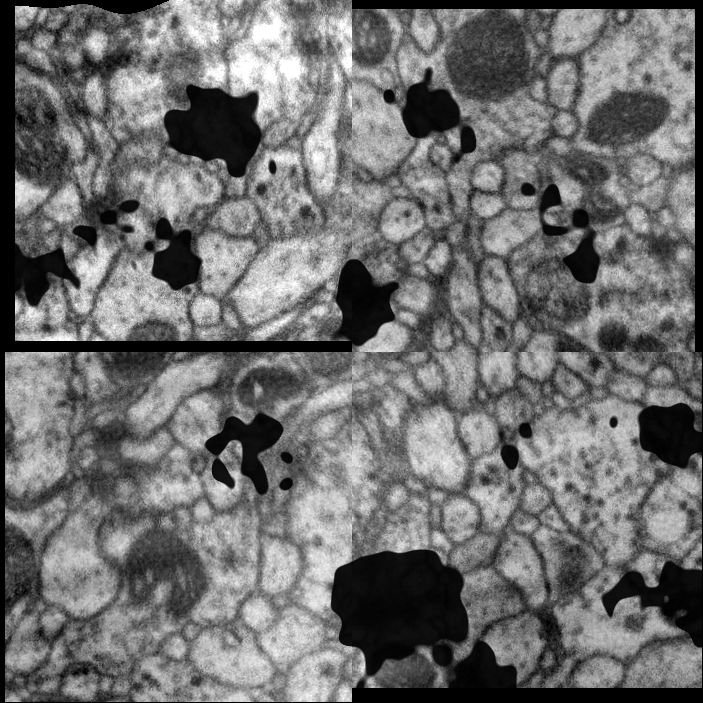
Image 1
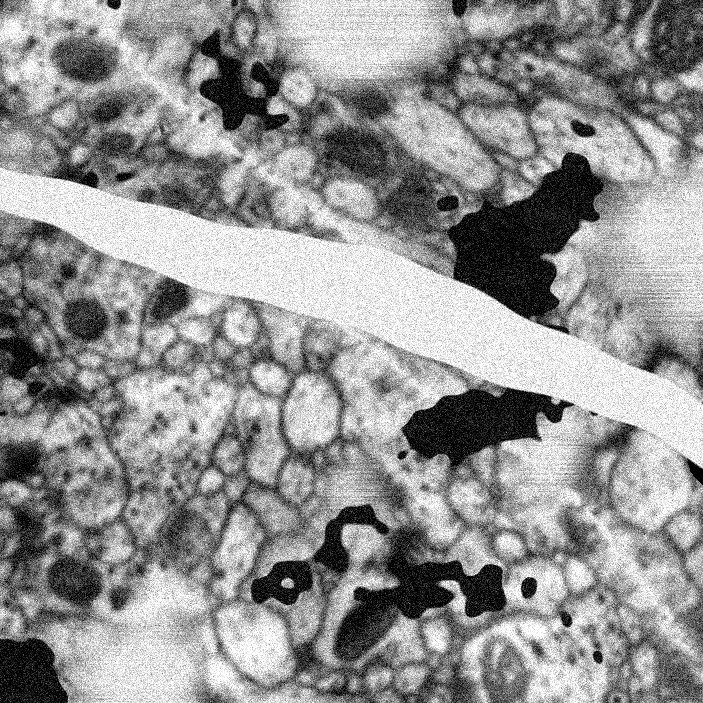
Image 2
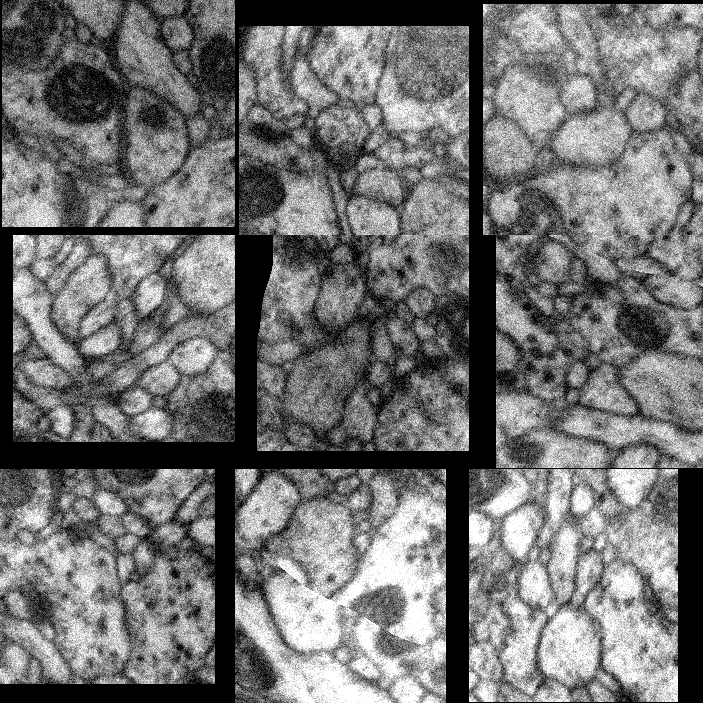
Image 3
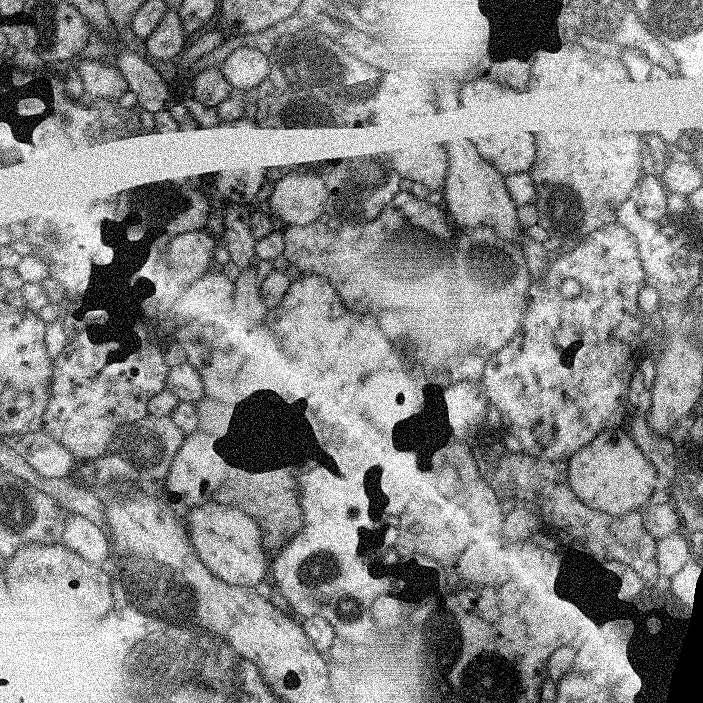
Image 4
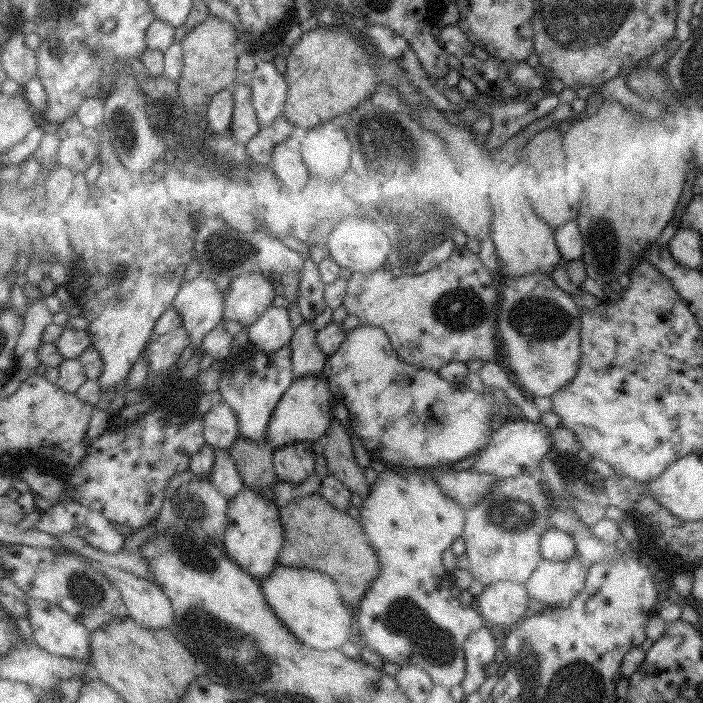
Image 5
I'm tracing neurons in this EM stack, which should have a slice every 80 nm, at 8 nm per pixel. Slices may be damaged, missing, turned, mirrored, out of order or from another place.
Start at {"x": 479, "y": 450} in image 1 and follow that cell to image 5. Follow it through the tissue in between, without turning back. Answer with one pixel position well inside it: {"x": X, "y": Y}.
{"x": 271, "y": 332}

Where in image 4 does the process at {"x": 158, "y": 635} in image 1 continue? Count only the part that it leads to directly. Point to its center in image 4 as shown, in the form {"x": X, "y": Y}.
{"x": 595, "y": 537}

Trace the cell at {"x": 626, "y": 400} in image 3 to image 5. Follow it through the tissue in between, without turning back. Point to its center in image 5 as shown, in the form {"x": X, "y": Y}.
{"x": 55, "y": 630}

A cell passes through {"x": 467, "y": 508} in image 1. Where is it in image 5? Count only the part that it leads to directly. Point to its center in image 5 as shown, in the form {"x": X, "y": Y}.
{"x": 296, "y": 462}

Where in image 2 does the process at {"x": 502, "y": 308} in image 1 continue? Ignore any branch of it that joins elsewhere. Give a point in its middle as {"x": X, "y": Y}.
{"x": 231, "y": 180}

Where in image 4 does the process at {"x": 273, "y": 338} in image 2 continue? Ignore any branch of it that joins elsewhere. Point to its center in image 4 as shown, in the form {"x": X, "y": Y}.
{"x": 248, "y": 312}

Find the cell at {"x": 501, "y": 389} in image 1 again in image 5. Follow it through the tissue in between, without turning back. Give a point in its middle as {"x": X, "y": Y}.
{"x": 250, "y": 297}

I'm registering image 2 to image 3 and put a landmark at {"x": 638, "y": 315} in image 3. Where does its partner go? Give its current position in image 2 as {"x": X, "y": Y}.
{"x": 65, "y": 577}

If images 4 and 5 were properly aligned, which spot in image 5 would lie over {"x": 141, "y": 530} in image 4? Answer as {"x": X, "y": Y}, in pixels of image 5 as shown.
{"x": 210, "y": 598}

